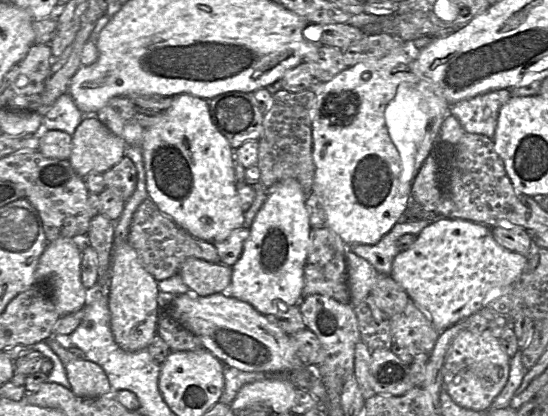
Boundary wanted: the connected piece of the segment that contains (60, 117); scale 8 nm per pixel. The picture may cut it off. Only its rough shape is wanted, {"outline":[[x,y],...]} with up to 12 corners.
{"outline":[[66,93],[42,116],[41,130],[73,136],[85,115]]}

